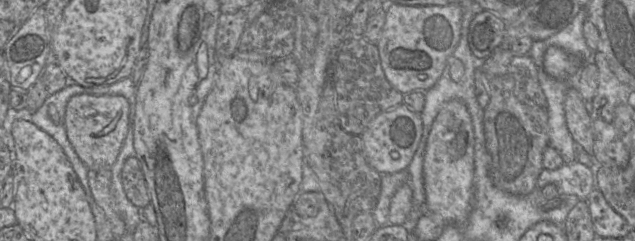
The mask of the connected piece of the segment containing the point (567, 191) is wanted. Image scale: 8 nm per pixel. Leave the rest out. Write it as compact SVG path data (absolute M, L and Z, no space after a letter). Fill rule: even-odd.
M578 161L564 163L554 170L544 168L538 177L537 188L543 189L547 184L554 184L560 196L576 196L579 199L586 199L597 188L591 169Z

